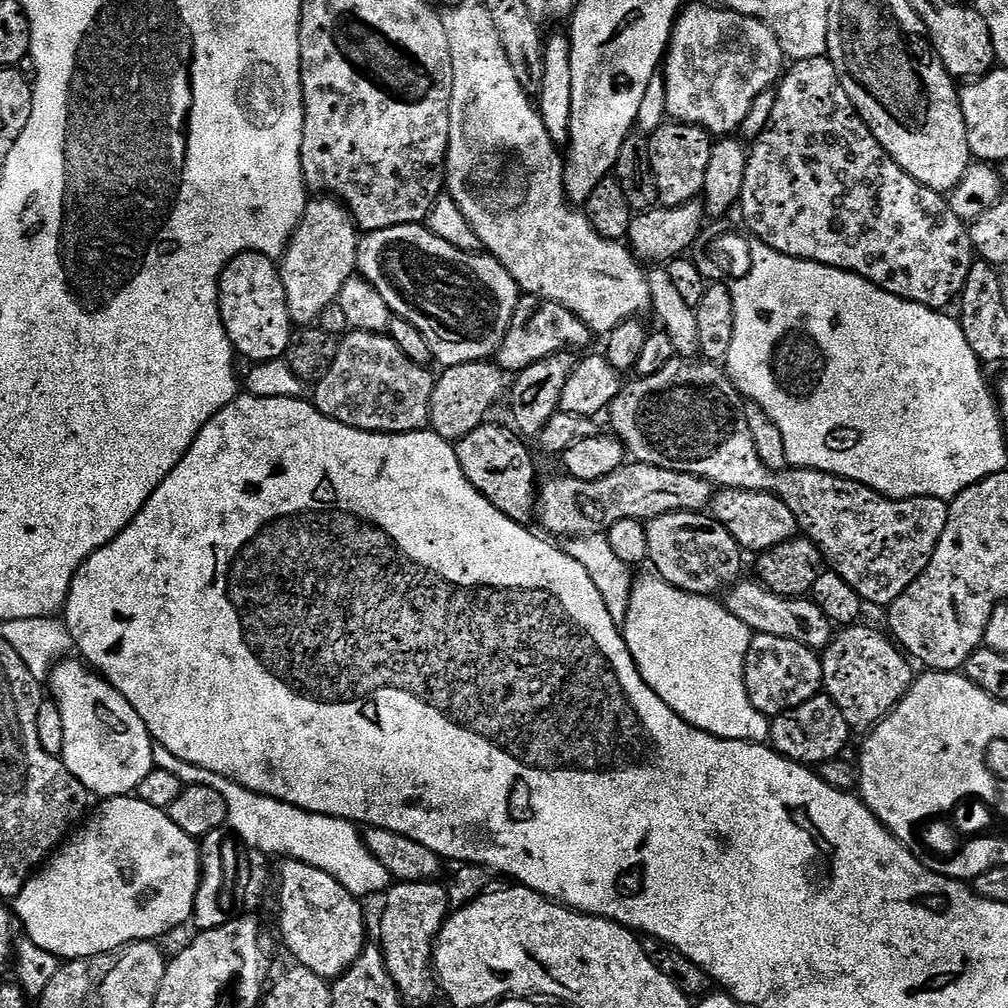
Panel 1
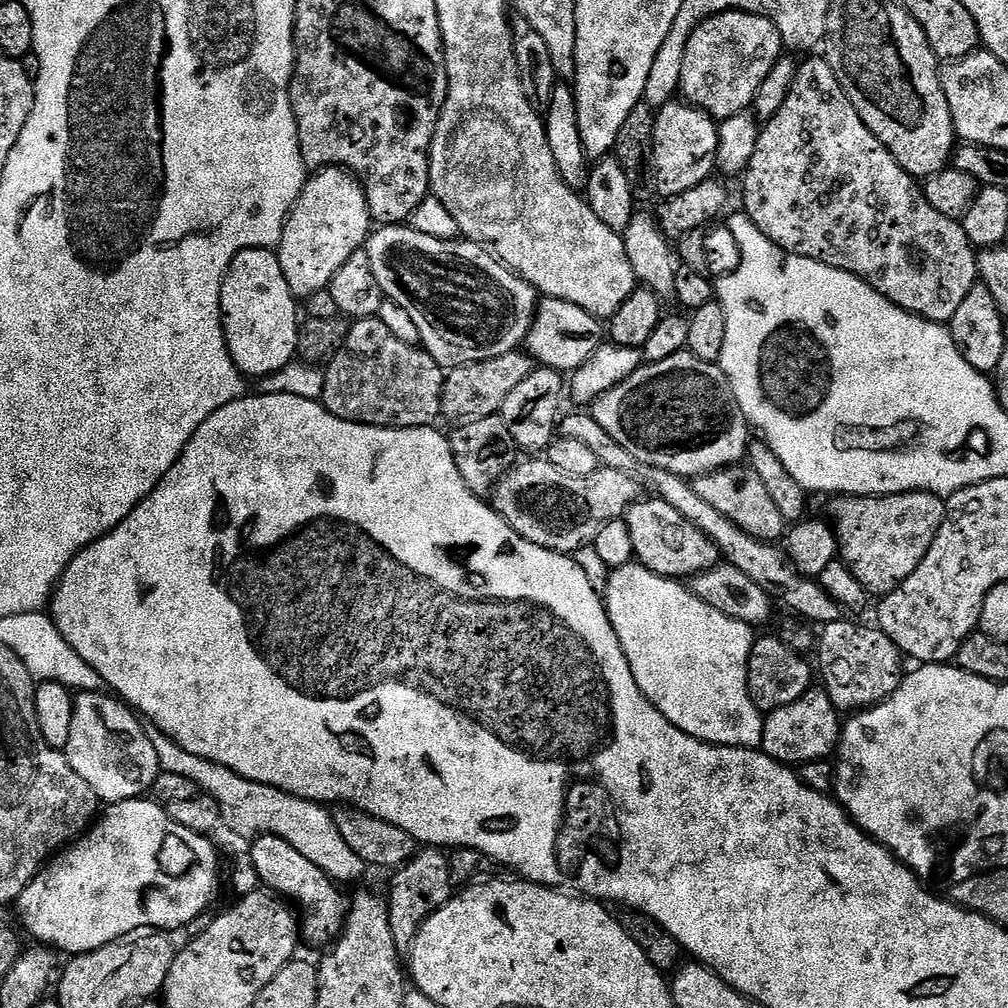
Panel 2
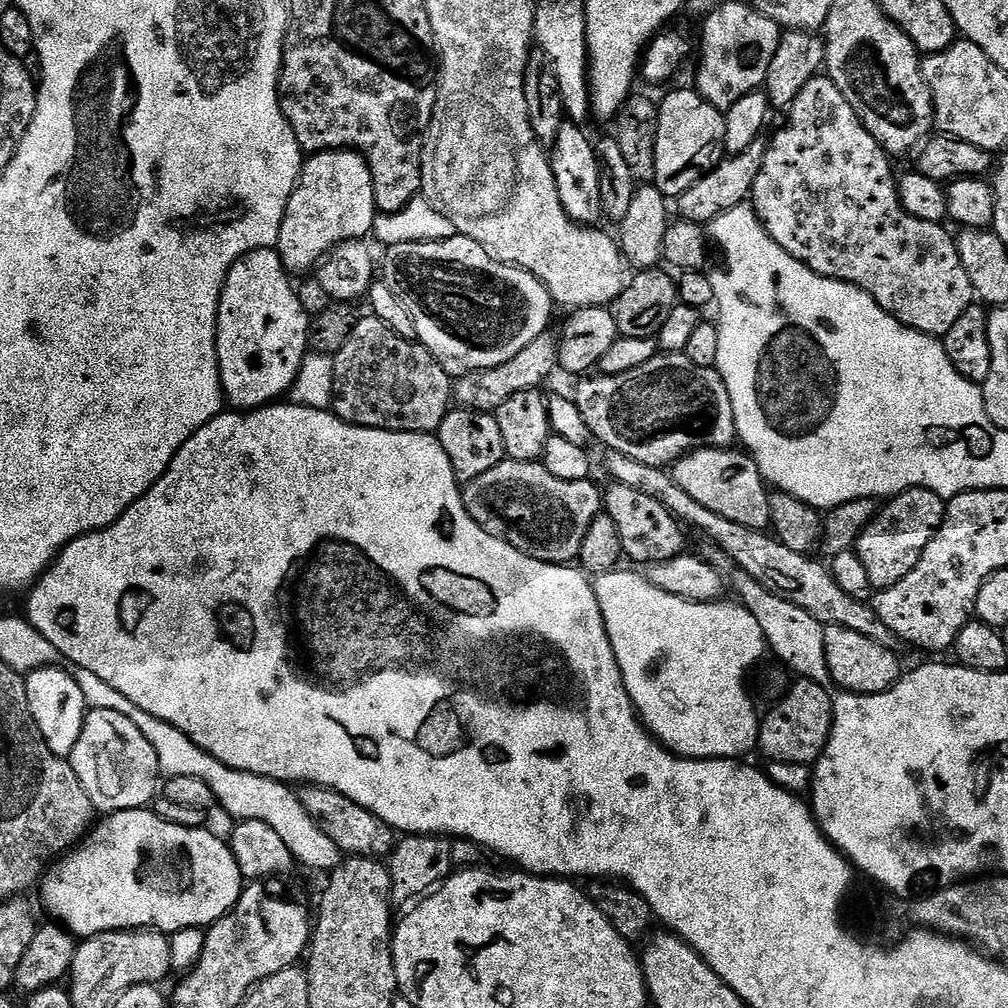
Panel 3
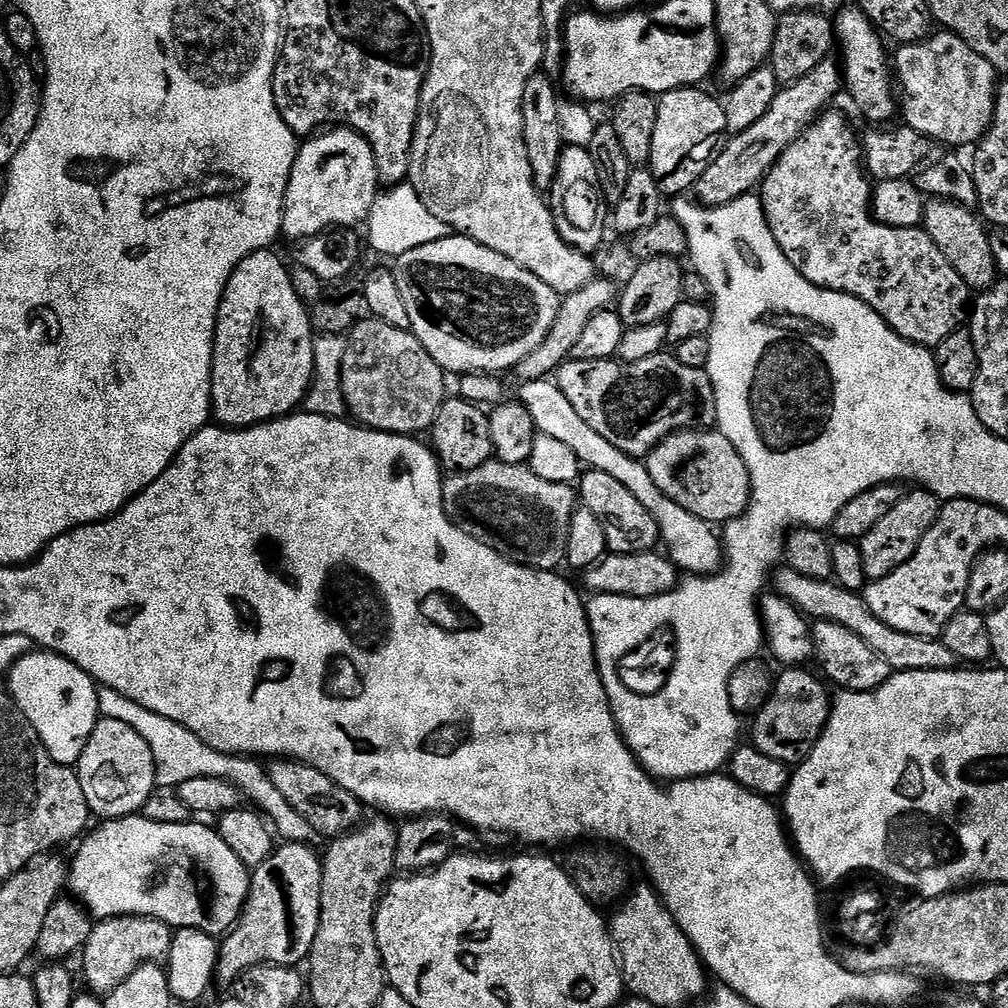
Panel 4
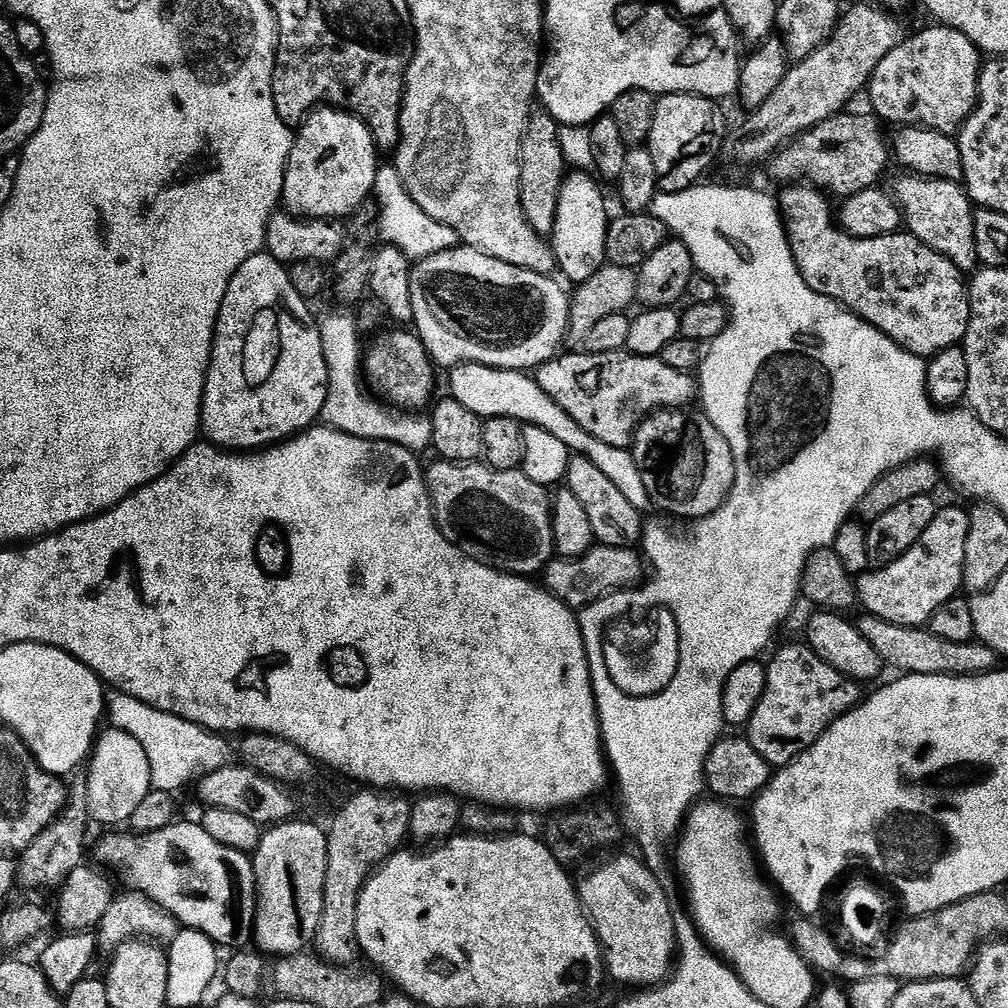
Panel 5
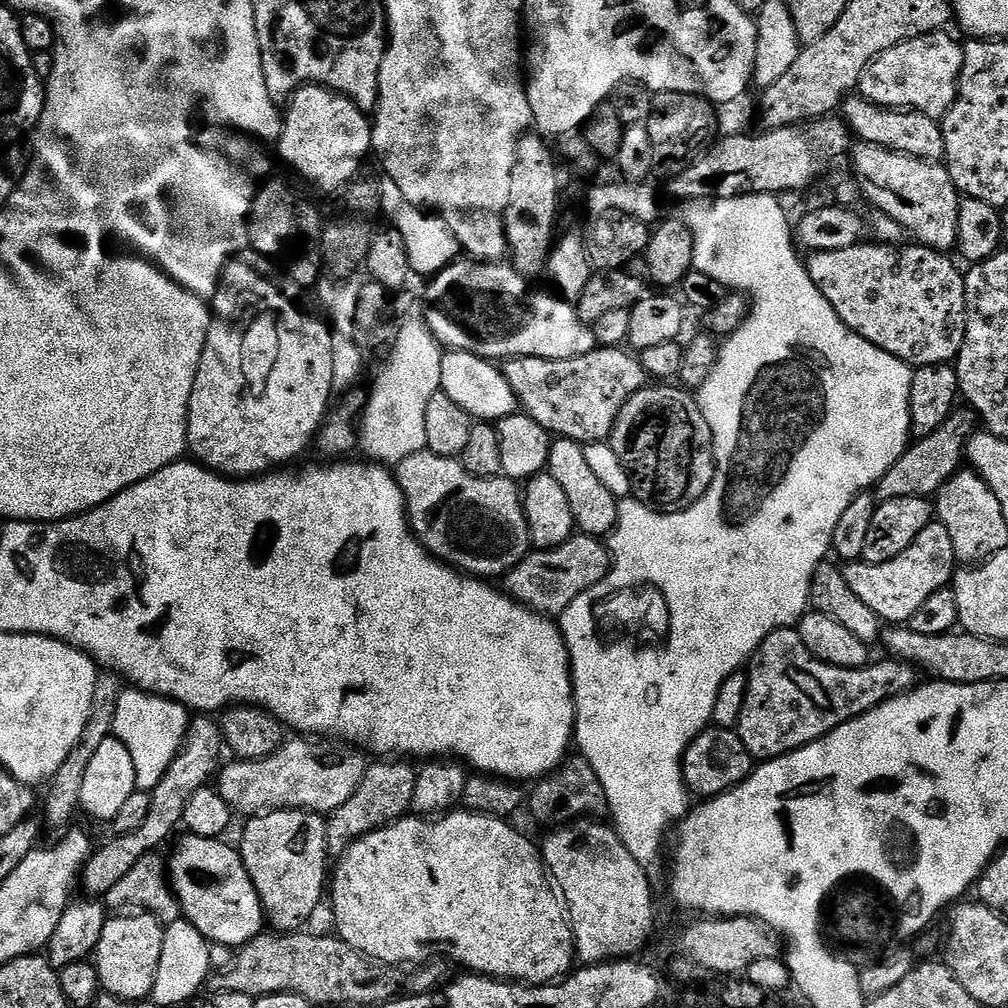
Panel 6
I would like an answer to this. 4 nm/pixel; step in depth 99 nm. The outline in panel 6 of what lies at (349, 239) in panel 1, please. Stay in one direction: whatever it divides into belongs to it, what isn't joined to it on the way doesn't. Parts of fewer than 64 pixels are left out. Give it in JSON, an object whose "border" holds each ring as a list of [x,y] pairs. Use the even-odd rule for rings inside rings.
{"border":[[[305,84],[296,90],[286,105],[282,116],[279,148],[280,156],[288,163],[290,171],[297,172],[306,183],[313,184],[320,192],[339,193],[361,175],[360,163],[372,152],[372,125],[360,107],[340,93],[330,88],[321,88],[318,84]]]}

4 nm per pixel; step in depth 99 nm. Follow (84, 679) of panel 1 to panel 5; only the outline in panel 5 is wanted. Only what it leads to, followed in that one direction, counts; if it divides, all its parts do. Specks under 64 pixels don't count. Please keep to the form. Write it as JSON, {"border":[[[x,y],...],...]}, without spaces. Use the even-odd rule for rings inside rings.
{"border":[[[105,727],[97,735],[87,768],[88,815],[95,823],[97,820],[100,824],[123,825],[130,814],[134,814],[134,809],[140,805],[142,798],[153,791],[150,758],[146,758],[146,750],[142,750],[141,744],[130,738],[130,734],[117,728]]]}

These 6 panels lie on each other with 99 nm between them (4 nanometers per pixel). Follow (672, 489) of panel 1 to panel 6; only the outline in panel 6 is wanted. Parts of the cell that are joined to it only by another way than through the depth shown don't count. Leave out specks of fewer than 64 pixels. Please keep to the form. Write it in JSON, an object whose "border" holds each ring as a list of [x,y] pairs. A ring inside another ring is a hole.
{"border":[[[427,450],[419,452],[418,454],[410,454],[410,458],[406,458],[401,464],[395,465],[394,471],[396,473],[396,480],[400,483],[404,500],[408,504],[408,523],[412,525],[412,531],[416,533],[421,544],[423,544],[437,560],[442,560],[445,564],[477,578],[492,578],[488,576],[497,576],[497,578],[500,578],[511,572],[514,566],[521,564],[522,561],[527,558],[528,553],[533,551],[534,545],[532,543],[532,535],[528,529],[528,519],[526,518],[526,510],[524,509],[522,488],[517,481],[510,480],[503,474],[498,476],[475,476],[467,472],[459,459],[450,456],[439,456]]]}

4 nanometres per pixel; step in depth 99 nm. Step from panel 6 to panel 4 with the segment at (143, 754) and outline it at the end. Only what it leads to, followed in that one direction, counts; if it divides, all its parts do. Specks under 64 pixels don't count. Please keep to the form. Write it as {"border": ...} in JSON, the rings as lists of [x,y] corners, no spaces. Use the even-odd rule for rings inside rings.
{"border":[[[101,687],[99,694],[101,717],[105,720],[126,722],[126,726],[130,726],[130,730],[142,734],[142,742],[146,742],[146,746],[150,746],[150,754],[154,754],[156,763],[156,782],[161,789],[175,790],[178,785],[187,782],[189,778],[229,780],[235,788],[240,789],[247,799],[249,796],[257,804],[253,805],[267,817],[275,835],[281,841],[290,844],[311,845],[312,839],[317,839],[318,833],[310,826],[310,822],[306,822],[306,818],[302,818],[302,814],[298,814],[298,810],[294,810],[294,806],[290,806],[290,802],[286,802],[286,798],[282,798],[281,792],[274,787],[274,782],[270,782],[268,769],[259,759],[251,756],[232,756],[229,752],[214,750],[210,746],[206,746],[206,742],[202,742],[202,738],[198,738],[198,734],[190,734],[190,730],[186,730],[186,726],[178,726],[178,722],[170,722],[170,718],[162,718],[158,714],[138,706],[138,702],[130,702],[130,698],[118,694],[118,690]]]}

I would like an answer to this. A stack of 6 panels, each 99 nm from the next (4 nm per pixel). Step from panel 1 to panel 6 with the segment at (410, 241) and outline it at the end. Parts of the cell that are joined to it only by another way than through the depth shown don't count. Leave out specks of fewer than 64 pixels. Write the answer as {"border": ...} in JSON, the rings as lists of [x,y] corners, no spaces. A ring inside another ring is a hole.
{"border":[[[451,263],[447,268],[441,269],[431,277],[432,285],[428,288],[429,298],[445,308],[445,312],[427,313],[426,316],[432,333],[445,349],[473,352],[474,355],[488,361],[503,362],[511,360],[514,356],[533,356],[551,360],[582,358],[582,354],[590,354],[598,346],[591,327],[582,323],[579,311],[567,299],[559,295],[551,296],[540,288],[528,288],[529,281],[526,277],[507,263],[462,263]]]}

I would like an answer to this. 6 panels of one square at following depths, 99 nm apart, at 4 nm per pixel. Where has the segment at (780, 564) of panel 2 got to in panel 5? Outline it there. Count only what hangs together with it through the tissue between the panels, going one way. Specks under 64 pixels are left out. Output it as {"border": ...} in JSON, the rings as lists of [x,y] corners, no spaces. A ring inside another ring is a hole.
{"border":[[[861,615],[861,620],[855,621],[855,626],[860,633],[878,650],[878,658],[882,658],[889,669],[893,668],[896,674],[910,676],[980,676],[984,672],[993,671],[997,667],[998,657],[994,650],[990,650],[975,639],[970,642],[946,642],[946,638],[938,638],[927,627],[907,628],[886,622],[877,616]]]}

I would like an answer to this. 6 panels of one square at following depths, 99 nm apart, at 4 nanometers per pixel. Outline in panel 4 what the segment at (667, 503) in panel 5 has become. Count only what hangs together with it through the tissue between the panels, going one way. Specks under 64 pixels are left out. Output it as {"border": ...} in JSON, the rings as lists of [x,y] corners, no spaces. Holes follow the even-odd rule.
{"border":[[[685,430],[674,432],[660,442],[660,445],[649,452],[646,457],[646,465],[650,477],[662,490],[663,494],[673,499],[682,509],[690,514],[697,515],[706,523],[713,526],[723,526],[731,520],[737,520],[748,511],[748,504],[752,500],[752,487],[750,486],[750,474],[746,462],[742,462],[742,454],[719,430]]]}

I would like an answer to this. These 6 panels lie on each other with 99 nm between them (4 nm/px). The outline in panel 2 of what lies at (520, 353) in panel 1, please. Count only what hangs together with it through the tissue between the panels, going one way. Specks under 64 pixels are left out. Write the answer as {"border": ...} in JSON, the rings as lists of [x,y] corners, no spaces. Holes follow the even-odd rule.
{"border":[[[544,296],[536,306],[536,313],[526,337],[526,351],[539,367],[553,368],[561,374],[571,374],[605,340],[605,325],[594,314],[582,310],[582,306],[574,306],[574,302]]]}

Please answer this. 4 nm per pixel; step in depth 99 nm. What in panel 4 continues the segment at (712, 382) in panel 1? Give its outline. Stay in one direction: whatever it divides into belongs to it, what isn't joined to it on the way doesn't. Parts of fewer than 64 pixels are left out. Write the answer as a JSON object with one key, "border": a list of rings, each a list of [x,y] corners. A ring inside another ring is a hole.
{"border":[[[661,354],[642,358],[642,362],[624,363],[619,358],[610,360],[573,360],[568,361],[555,373],[554,380],[566,396],[567,401],[579,417],[596,430],[598,434],[612,442],[626,455],[644,458],[653,452],[660,442],[674,432],[685,430],[708,430],[716,422],[716,399],[714,386],[707,371],[694,366],[682,366],[674,354]],[[927,490],[912,491],[916,492],[909,491],[905,494],[898,506],[894,506],[894,510],[890,510],[890,514],[886,514],[886,518],[882,518],[882,522],[878,522],[874,530],[870,530],[870,534],[858,541],[869,581],[881,580],[886,574],[898,570],[898,566],[905,564],[914,554],[914,550],[918,550],[922,538],[926,538],[926,530],[936,524],[942,507],[940,497]]]}

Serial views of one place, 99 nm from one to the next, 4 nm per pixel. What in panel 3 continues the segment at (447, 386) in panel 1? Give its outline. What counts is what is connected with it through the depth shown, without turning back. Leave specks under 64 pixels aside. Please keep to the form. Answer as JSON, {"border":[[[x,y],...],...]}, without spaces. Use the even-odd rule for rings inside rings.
{"border":[[[551,331],[544,332],[526,350],[514,354],[510,362],[502,362],[502,366],[487,368],[481,372],[467,372],[454,384],[454,400],[457,405],[474,412],[495,413],[497,408],[506,402],[506,398],[514,398],[514,394],[522,394],[531,388],[539,389],[560,368],[560,342]]]}

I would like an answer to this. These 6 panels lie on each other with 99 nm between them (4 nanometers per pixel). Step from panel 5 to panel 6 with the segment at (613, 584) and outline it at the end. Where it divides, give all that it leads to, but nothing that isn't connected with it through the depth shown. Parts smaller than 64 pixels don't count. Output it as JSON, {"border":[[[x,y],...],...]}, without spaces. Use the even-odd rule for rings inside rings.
{"border":[[[574,534],[562,546],[557,548],[541,548],[528,553],[521,564],[514,566],[511,572],[503,577],[502,584],[509,596],[513,600],[525,604],[533,612],[543,612],[549,618],[559,617],[560,613],[565,612],[582,594],[586,594],[598,582],[602,582],[612,569],[612,557],[608,551],[608,545],[603,539],[583,534]]]}

